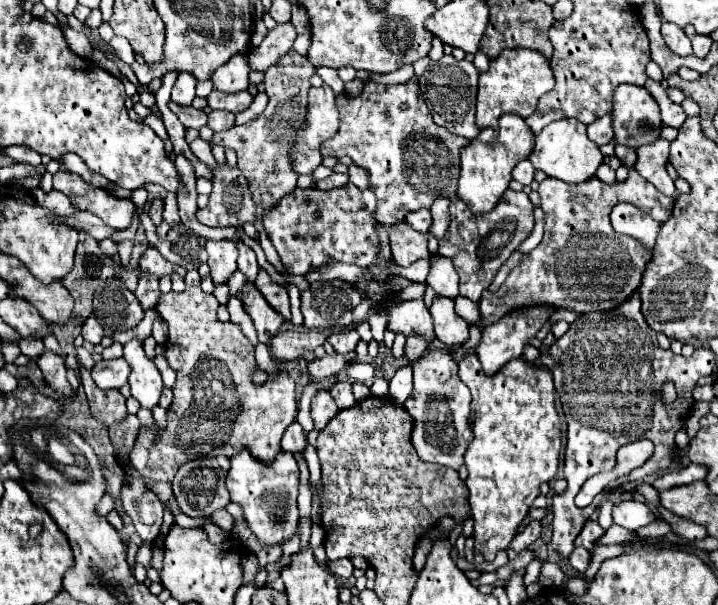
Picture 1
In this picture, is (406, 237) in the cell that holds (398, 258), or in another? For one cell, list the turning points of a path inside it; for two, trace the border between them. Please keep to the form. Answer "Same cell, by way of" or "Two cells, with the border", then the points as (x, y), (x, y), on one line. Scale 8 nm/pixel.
Same cell, by way of (403, 248)

